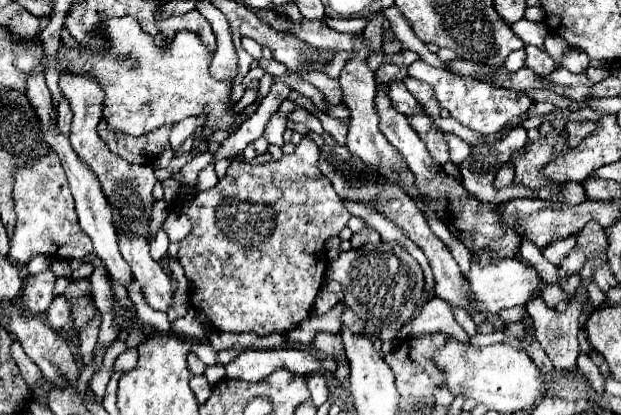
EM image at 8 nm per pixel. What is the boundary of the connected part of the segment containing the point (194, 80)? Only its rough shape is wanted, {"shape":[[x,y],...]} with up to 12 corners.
{"shape":[[132,16],[100,22],[104,52],[60,42],[58,70],[104,90],[110,130],[188,116],[234,132],[246,110],[180,30],[156,46]]}

